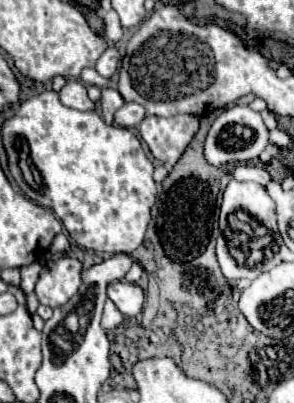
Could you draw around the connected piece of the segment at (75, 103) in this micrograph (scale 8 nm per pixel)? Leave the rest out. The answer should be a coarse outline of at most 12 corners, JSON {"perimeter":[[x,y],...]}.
{"perimeter":[[69,79],[59,91],[65,107],[93,111],[95,103],[87,97],[81,81]]}

